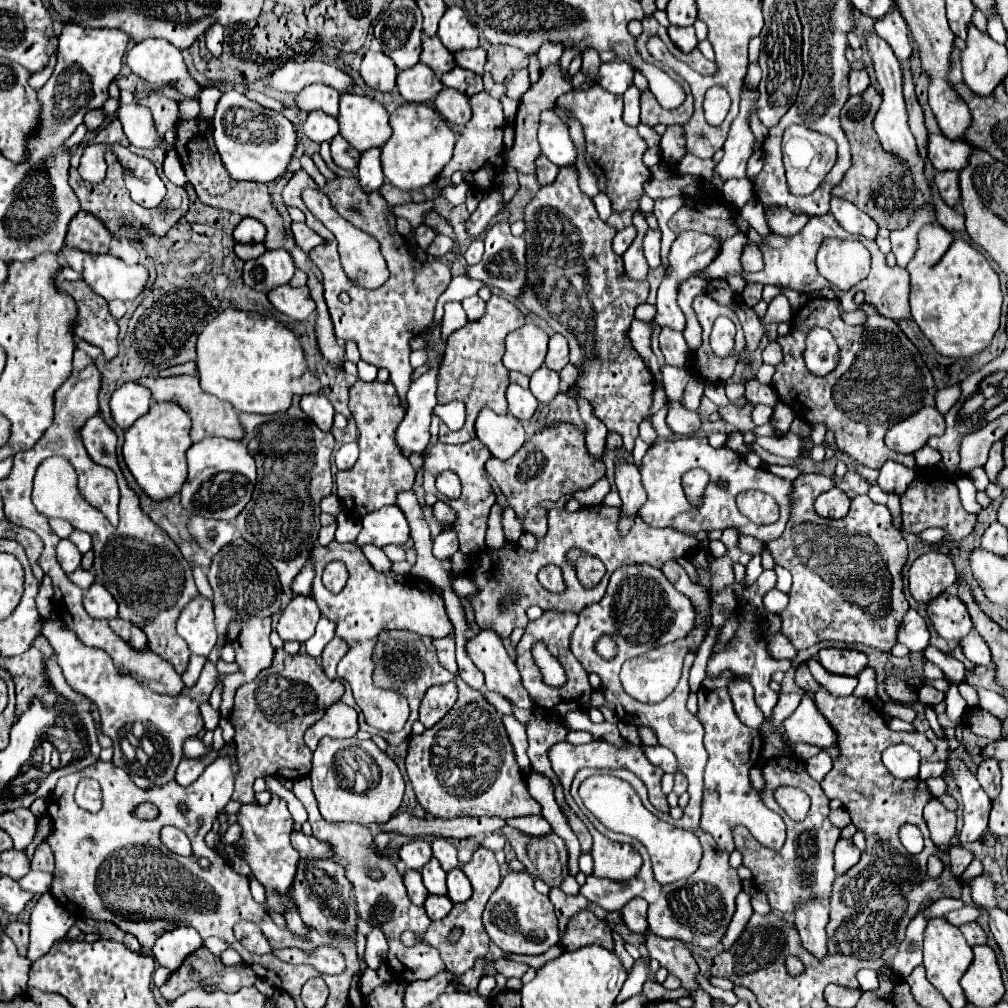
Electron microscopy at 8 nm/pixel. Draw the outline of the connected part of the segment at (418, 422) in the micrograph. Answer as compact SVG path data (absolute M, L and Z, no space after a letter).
M439 366L431 368L419 380L415 380L407 392L407 412L395 432L397 446L403 452L421 454L429 444L429 422L437 404L437 370Z

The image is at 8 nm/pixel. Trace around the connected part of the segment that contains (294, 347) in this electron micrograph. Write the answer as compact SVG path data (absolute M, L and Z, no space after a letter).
M223 310L199 334L195 350L201 388L219 400L231 402L239 412L285 412L293 396L317 394L321 388L319 380L307 368L299 338L275 318L257 312Z

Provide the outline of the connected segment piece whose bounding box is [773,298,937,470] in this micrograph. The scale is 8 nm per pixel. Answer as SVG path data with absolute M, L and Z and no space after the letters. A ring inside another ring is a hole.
M811 298L803 304L791 320L793 330L787 336L777 338L783 348L783 362L775 366L773 388L779 400L787 404L799 420L811 426L825 424L827 430L835 434L839 452L855 458L863 466L879 470L893 458L899 464L917 468L913 456L897 458L895 452L891 456L883 436L893 424L909 418L919 408L935 406L937 386L919 350L903 334L899 324L887 316L881 316L871 304L863 304L861 310L867 314L865 324L849 326L839 316L837 300ZM815 326L829 328L841 348L841 360L829 376L813 376L805 368L805 360L801 360L801 352L805 352L805 328Z

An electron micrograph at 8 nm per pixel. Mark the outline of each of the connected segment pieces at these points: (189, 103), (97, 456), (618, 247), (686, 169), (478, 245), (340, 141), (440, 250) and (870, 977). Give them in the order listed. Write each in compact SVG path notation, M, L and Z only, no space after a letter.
M199 98L195 100L179 100L179 120L191 120L199 116Z
M99 416L89 418L81 428L81 438L89 458L93 458L95 464L107 466L117 474L121 490L119 526L113 528L99 510L89 506L79 496L77 474L73 466L59 456L47 458L39 464L31 494L33 504L37 512L41 512L47 518L67 520L75 530L89 532L95 552L95 562L93 562L95 578L109 590L109 594L119 604L119 618L137 624L149 638L147 646L163 660L171 662L175 672L181 674L187 666L191 652L185 640L175 632L175 620L181 608L197 594L189 562L183 558L173 540L159 526L155 526L147 514L143 514L137 494L127 486L117 464L117 452L115 452L117 436L103 422L103 418Z
M627 226L627 228L619 230L619 232L615 234L615 238L613 238L613 252L617 252L617 254L621 256L621 254L631 246L635 234L637 234L637 232L635 232L633 226Z
M686 154L675 167L675 173L679 175L691 174L709 181L715 175L716 164L712 159L703 160L692 154Z
M477 238L471 242L471 246L463 254L463 258L467 260L467 264L477 264L481 260L481 256L483 256L483 238Z
M337 134L333 140L331 140L331 156L333 156L333 162L345 170L353 170L359 162L359 152L341 136Z
M439 234L439 236L437 236L437 238L427 246L425 254L427 254L427 256L433 256L433 258L441 258L441 256L445 256L451 248L453 248L451 238L449 238L449 236Z
M861 970L861 972L857 972L857 980L859 980L859 986L863 988L863 990L877 990L877 984L879 984L879 980L877 980L877 972L873 972L873 970Z

